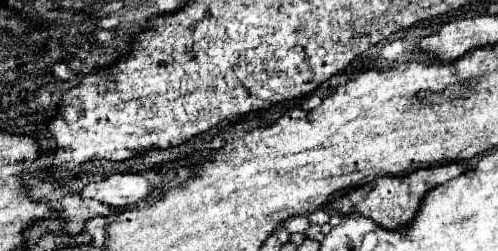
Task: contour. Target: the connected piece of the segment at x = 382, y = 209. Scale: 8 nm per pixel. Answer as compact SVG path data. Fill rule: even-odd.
M440 164L440 166L432 166L432 168L420 168L420 170L414 170L404 176L380 176L380 178L374 178L372 182L358 186L358 188L346 192L344 196L336 198L332 202L332 208L340 214L350 214L354 210L362 216L372 216L372 220L376 224L380 224L382 228L394 230L412 220L426 190L434 188L436 184L448 182L454 176L460 176L464 172L466 172L466 166L462 166L462 164Z

